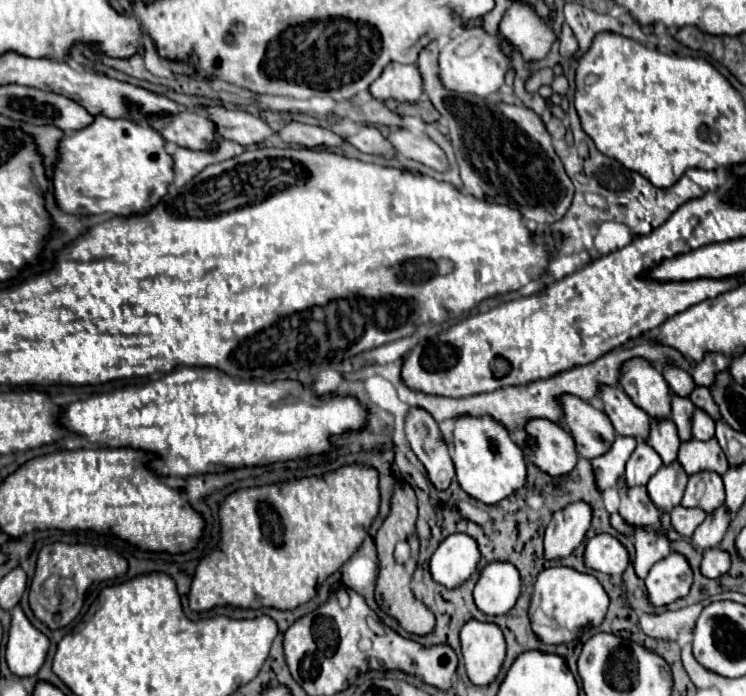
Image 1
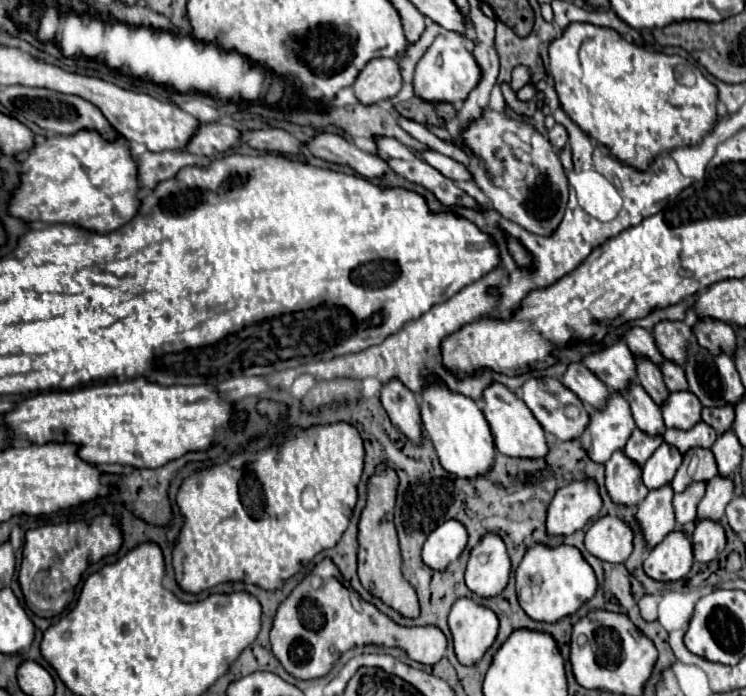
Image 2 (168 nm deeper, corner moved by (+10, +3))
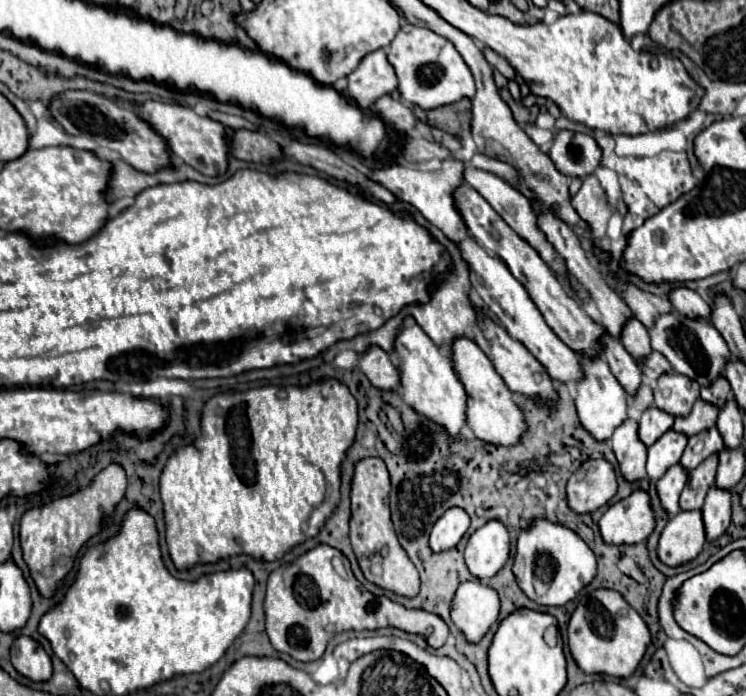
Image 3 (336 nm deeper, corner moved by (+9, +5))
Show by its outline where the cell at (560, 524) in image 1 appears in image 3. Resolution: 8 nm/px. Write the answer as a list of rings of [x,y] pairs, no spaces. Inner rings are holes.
[[[599,458],[587,460],[567,482],[567,506],[575,514],[593,514],[605,506],[617,492],[613,466]]]

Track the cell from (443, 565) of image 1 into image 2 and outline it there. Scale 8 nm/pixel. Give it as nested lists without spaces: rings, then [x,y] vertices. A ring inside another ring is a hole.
[[[446,520],[436,530],[430,532],[422,550],[422,560],[434,570],[442,570],[450,562],[458,560],[464,546],[466,546],[464,524],[458,520]]]

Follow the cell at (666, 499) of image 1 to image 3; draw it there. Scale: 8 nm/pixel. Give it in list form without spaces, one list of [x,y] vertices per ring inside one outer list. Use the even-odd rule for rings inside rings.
[[[665,432],[651,448],[647,458],[647,476],[651,482],[657,482],[671,466],[679,464],[681,454],[687,446],[687,436],[679,432]]]

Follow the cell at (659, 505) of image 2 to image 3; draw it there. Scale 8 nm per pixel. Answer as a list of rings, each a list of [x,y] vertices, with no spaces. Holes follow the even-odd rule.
[[[681,464],[671,466],[661,480],[657,480],[657,496],[661,500],[663,510],[669,516],[675,516],[679,512],[679,494],[687,482],[687,472],[681,468]]]

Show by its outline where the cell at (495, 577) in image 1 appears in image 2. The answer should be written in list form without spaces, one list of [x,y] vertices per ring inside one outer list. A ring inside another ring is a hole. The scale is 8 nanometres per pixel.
[[[484,534],[480,542],[472,548],[468,568],[466,568],[466,586],[482,596],[490,598],[504,590],[510,576],[510,558],[506,546],[498,534]]]

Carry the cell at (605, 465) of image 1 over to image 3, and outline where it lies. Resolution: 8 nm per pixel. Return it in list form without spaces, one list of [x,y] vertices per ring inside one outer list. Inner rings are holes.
[[[581,358],[581,368],[585,372],[585,378],[577,384],[577,412],[583,428],[599,442],[609,440],[613,430],[621,426],[627,420],[627,394],[623,386],[619,386],[619,380],[611,374],[607,362],[603,358],[597,360],[587,360]]]

